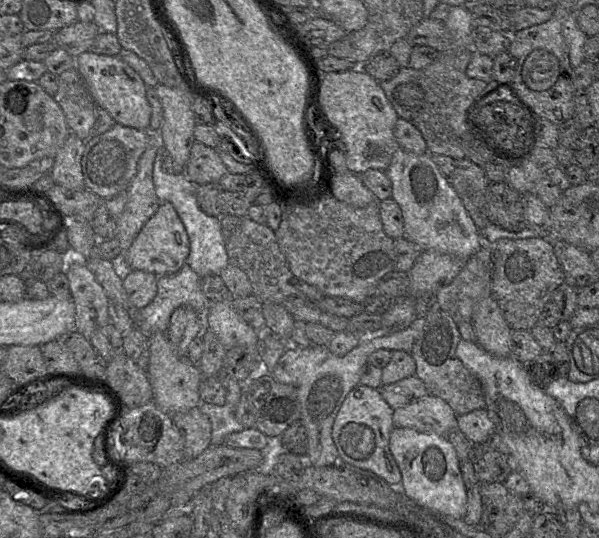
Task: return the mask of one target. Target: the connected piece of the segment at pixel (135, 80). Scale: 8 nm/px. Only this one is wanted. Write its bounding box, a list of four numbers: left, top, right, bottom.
[75,51,151,130]

